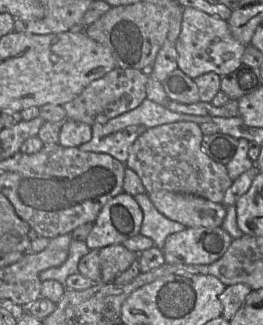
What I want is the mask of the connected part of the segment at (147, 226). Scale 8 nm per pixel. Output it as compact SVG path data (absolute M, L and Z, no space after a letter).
M147 193L133 196L143 212L140 234L153 240L154 246L163 249L166 238L186 227L161 214L151 202Z

